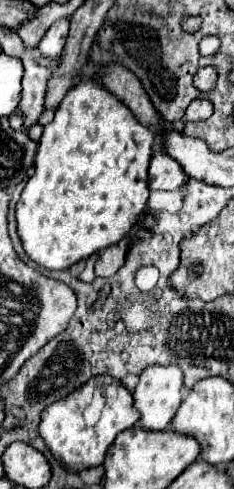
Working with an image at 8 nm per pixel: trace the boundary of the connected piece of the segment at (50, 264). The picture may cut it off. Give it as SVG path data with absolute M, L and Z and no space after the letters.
M97 80L75 84L55 110L53 122L43 130L35 156L35 174L17 202L17 234L27 256L43 268L63 270L129 236L139 214L147 208L147 170L151 156L153 134L137 122L119 98Z

